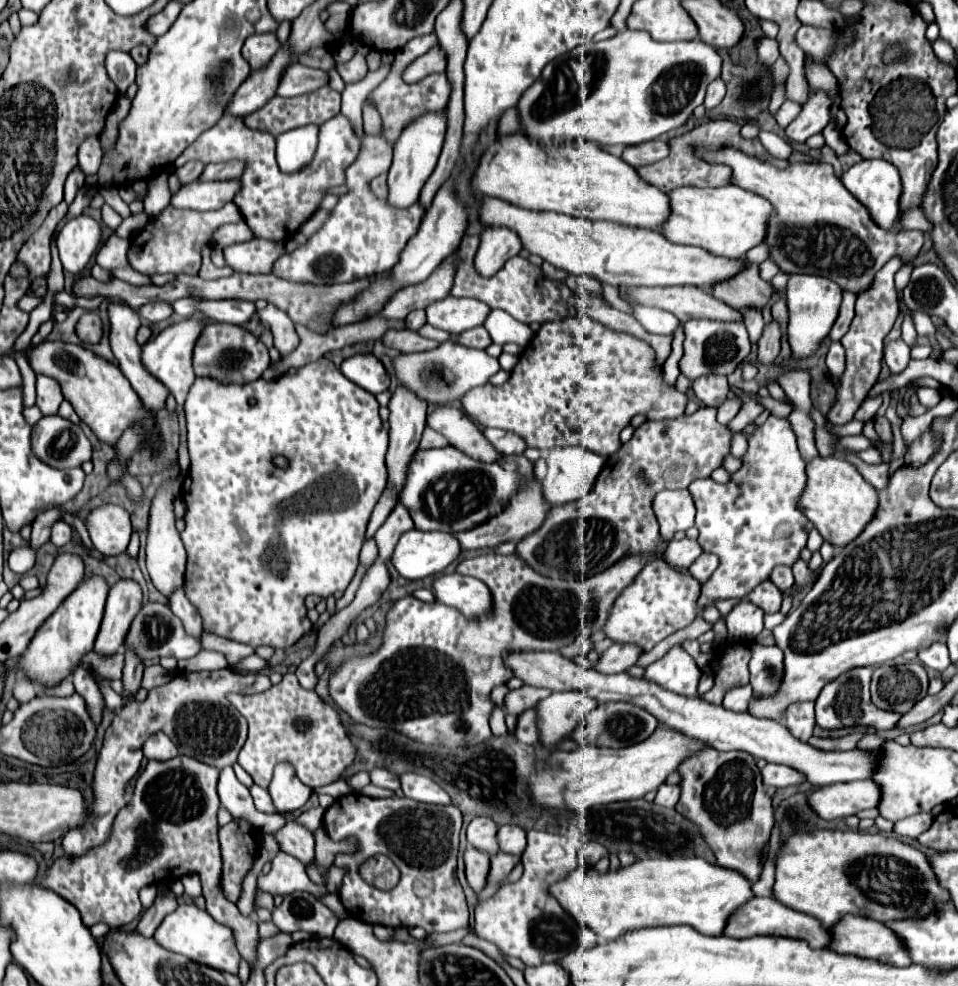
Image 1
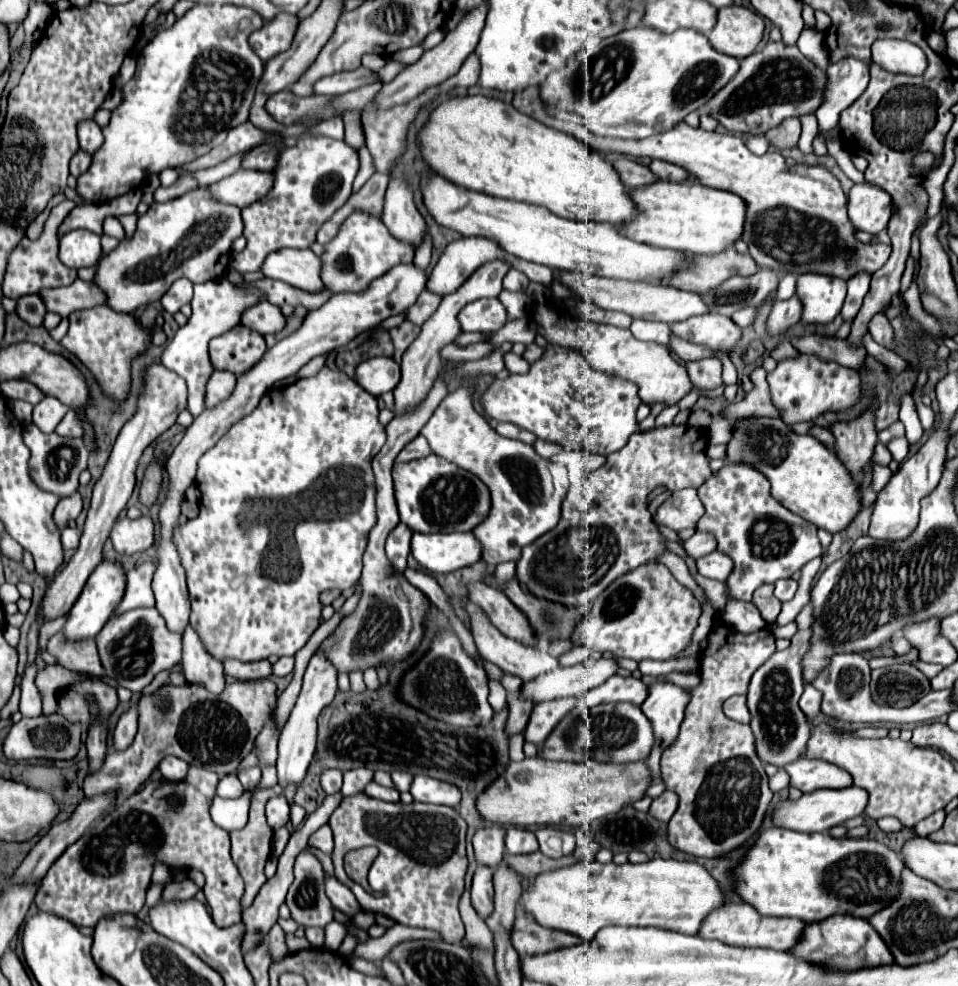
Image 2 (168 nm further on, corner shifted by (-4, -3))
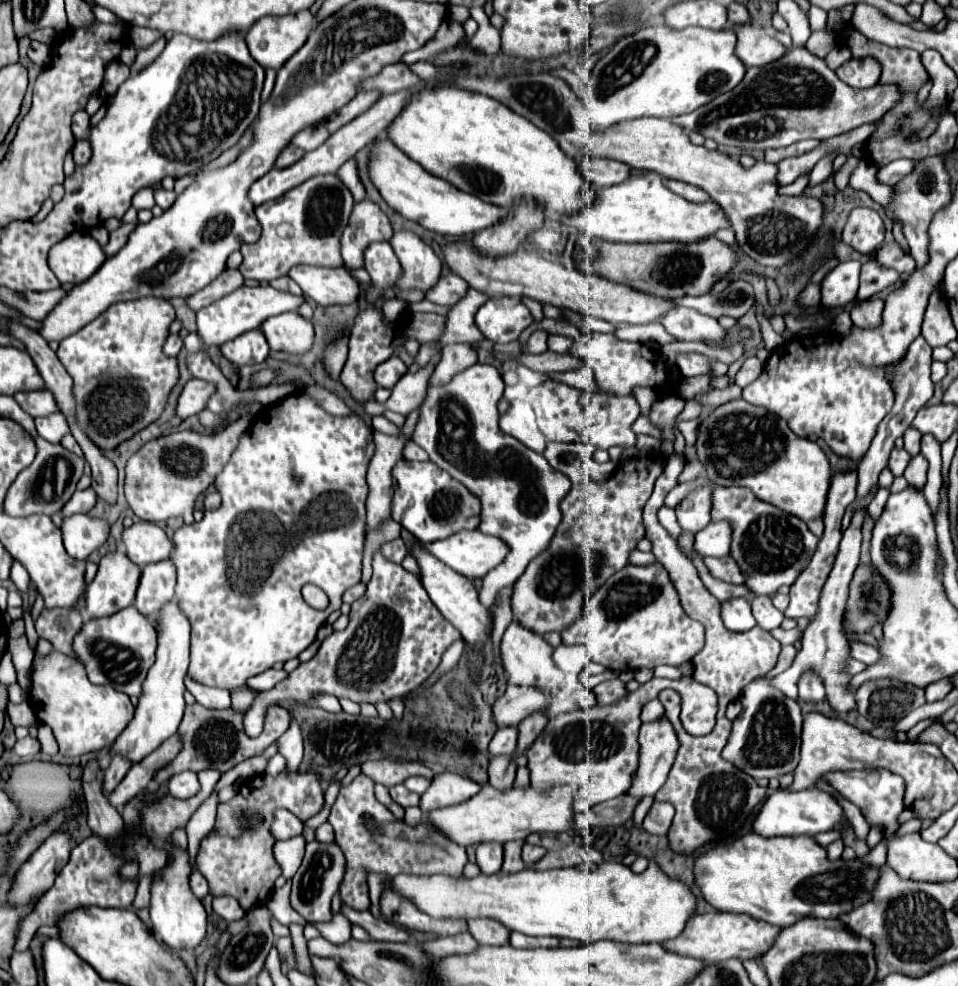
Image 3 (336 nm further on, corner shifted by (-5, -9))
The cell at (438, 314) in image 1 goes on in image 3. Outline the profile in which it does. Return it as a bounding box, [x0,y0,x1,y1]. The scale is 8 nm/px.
[476,296,534,344]

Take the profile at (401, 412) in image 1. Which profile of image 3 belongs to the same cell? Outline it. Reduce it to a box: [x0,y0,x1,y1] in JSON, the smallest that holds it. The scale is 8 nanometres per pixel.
[434,288,490,348]

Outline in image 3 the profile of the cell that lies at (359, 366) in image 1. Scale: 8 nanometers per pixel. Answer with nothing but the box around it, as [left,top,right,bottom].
[374,356,408,390]

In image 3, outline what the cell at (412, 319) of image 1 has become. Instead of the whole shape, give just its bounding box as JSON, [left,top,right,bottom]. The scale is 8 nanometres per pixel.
[426,274,468,306]

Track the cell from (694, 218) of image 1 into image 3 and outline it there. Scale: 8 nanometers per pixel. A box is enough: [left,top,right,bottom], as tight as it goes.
[562,172,730,244]

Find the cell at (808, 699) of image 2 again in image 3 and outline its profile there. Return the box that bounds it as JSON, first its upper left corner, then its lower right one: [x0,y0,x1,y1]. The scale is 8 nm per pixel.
[798,672,824,702]

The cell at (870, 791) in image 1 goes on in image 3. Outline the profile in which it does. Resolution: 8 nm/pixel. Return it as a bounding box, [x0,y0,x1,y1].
[754,788,844,838]

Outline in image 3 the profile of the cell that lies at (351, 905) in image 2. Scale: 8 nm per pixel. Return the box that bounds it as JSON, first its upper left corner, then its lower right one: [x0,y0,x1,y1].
[340,904,410,942]

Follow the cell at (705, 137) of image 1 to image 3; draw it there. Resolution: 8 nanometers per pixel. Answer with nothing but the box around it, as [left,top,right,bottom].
[580,158,630,188]

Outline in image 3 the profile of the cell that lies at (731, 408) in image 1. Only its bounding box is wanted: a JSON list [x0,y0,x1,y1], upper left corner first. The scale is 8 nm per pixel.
[736,356,764,388]

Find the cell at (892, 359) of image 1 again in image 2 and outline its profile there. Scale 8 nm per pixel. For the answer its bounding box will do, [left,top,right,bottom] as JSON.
[869,314,895,350]

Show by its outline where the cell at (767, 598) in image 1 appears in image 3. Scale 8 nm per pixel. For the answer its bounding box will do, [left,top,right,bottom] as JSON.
[752,596,784,630]

